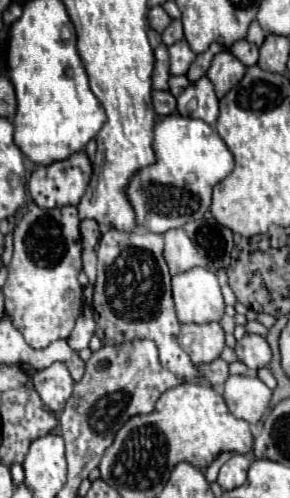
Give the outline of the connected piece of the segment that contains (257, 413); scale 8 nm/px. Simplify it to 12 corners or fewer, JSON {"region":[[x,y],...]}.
{"region":[[229,376],[223,400],[235,418],[257,424],[271,390],[249,376]]}

